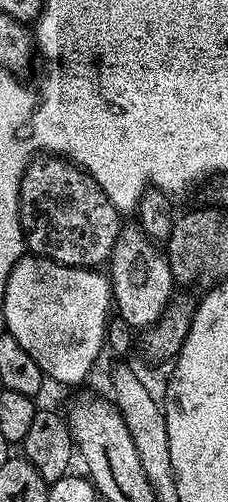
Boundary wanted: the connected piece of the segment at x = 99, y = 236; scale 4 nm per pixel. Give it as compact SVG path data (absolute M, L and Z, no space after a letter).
M39 156L28 164L19 185L19 219L26 249L41 258L76 268L99 268L119 239L120 211L79 166L58 156Z

